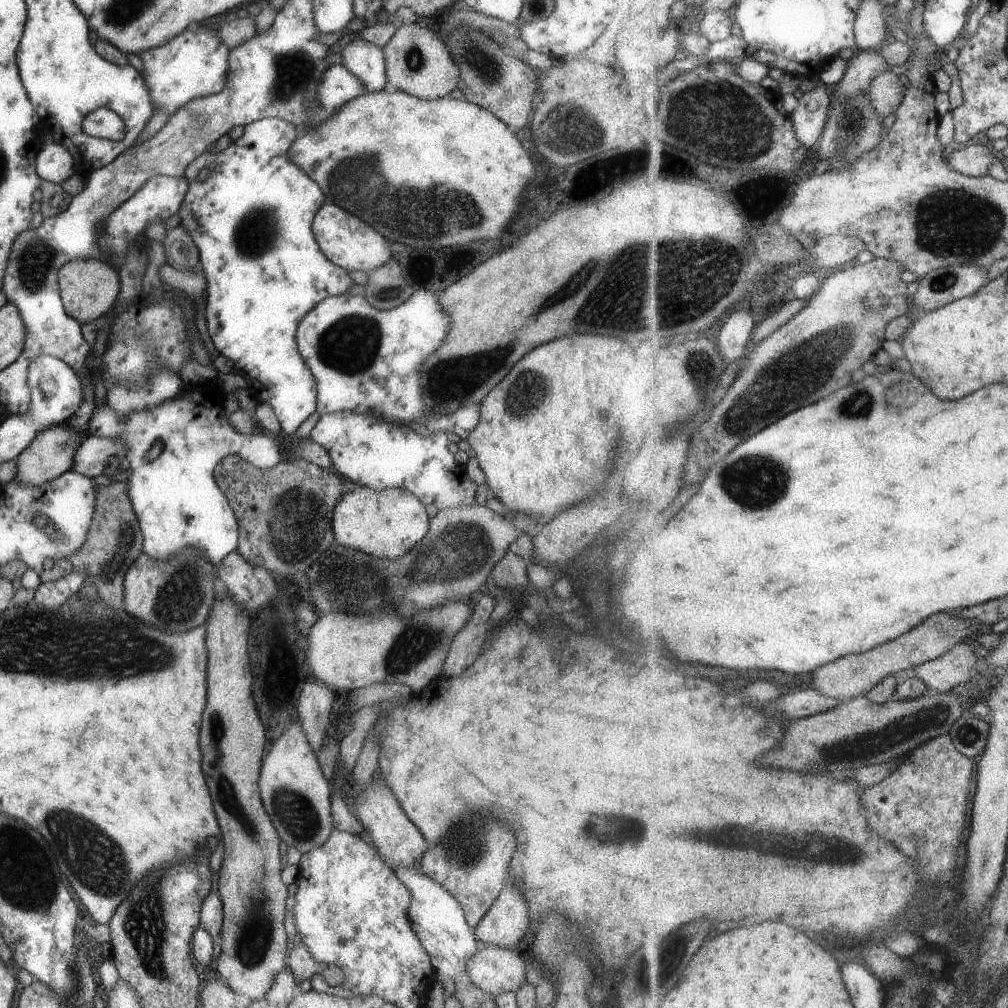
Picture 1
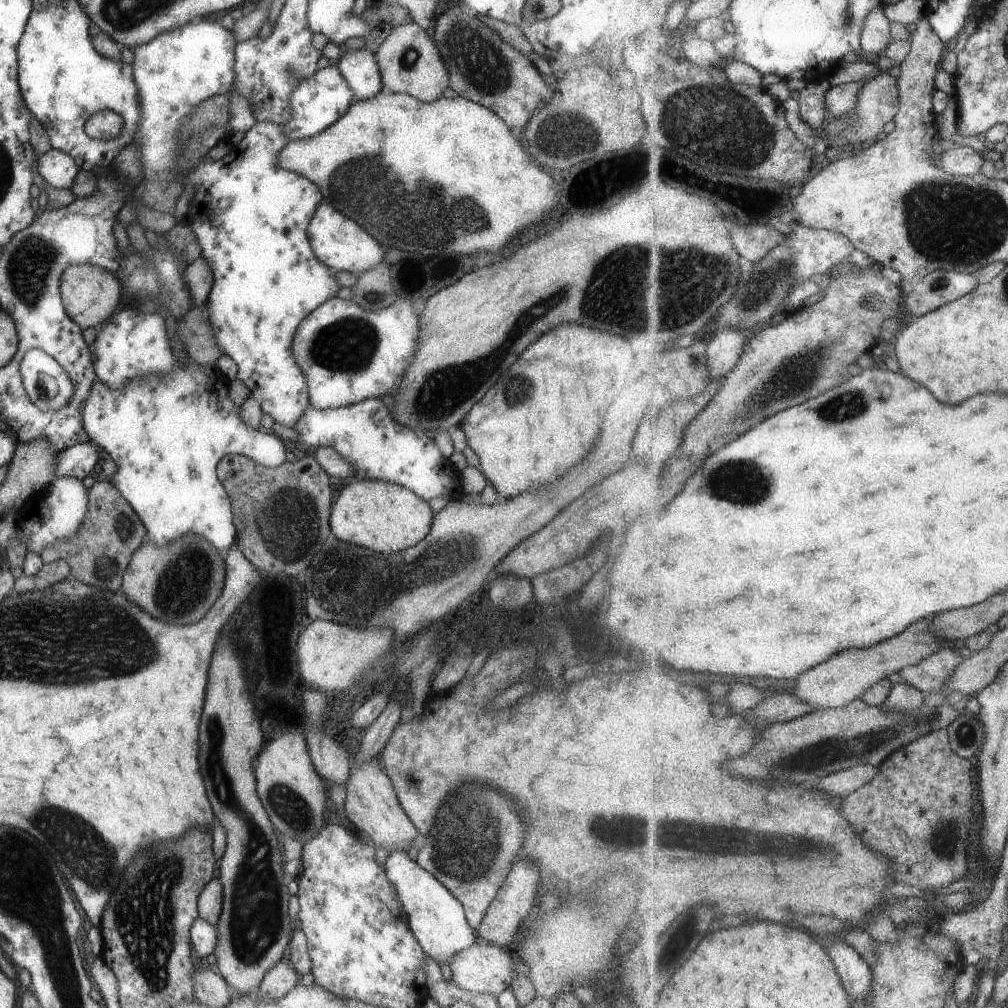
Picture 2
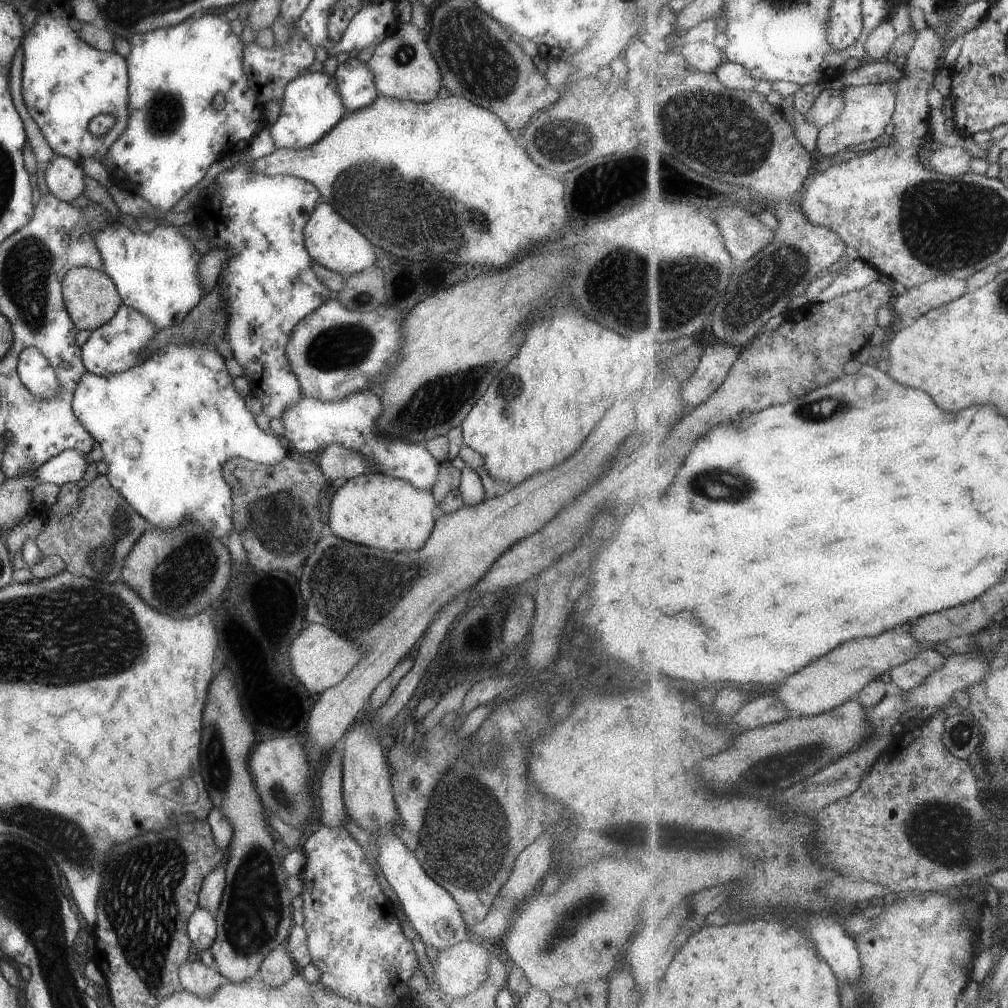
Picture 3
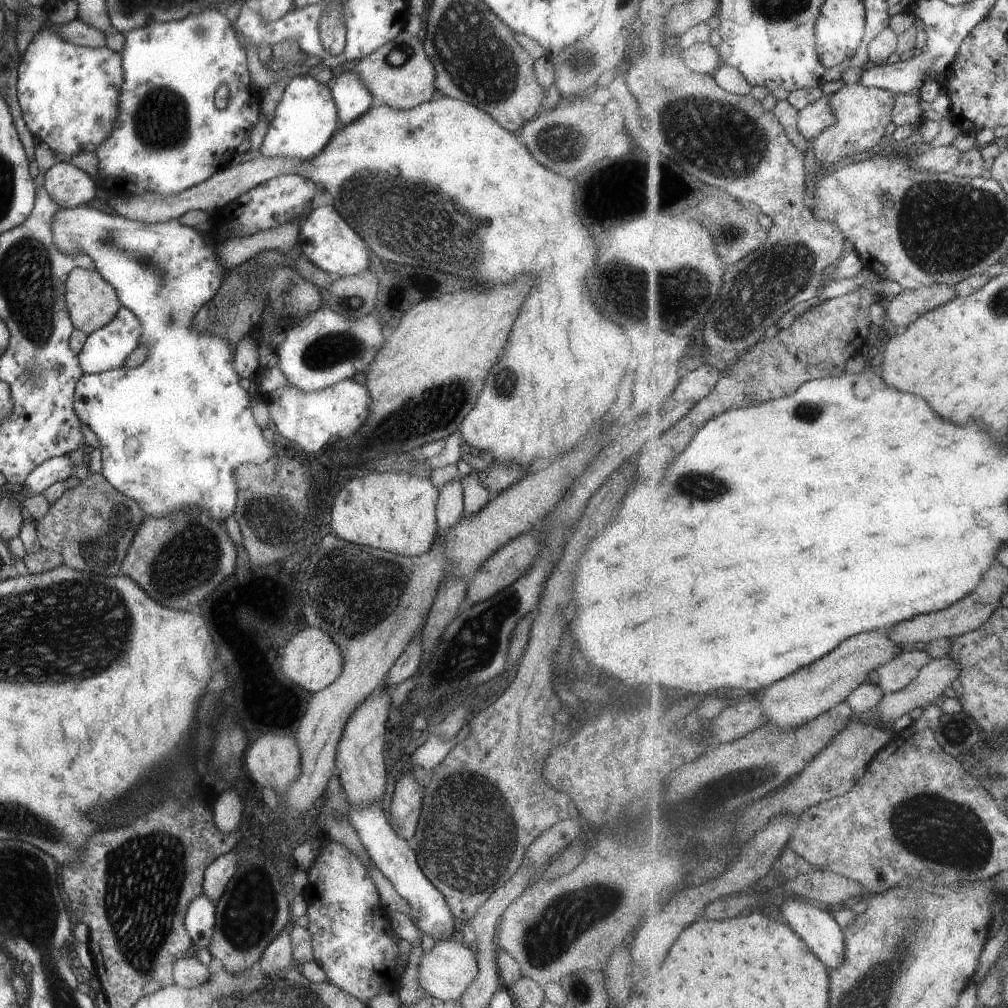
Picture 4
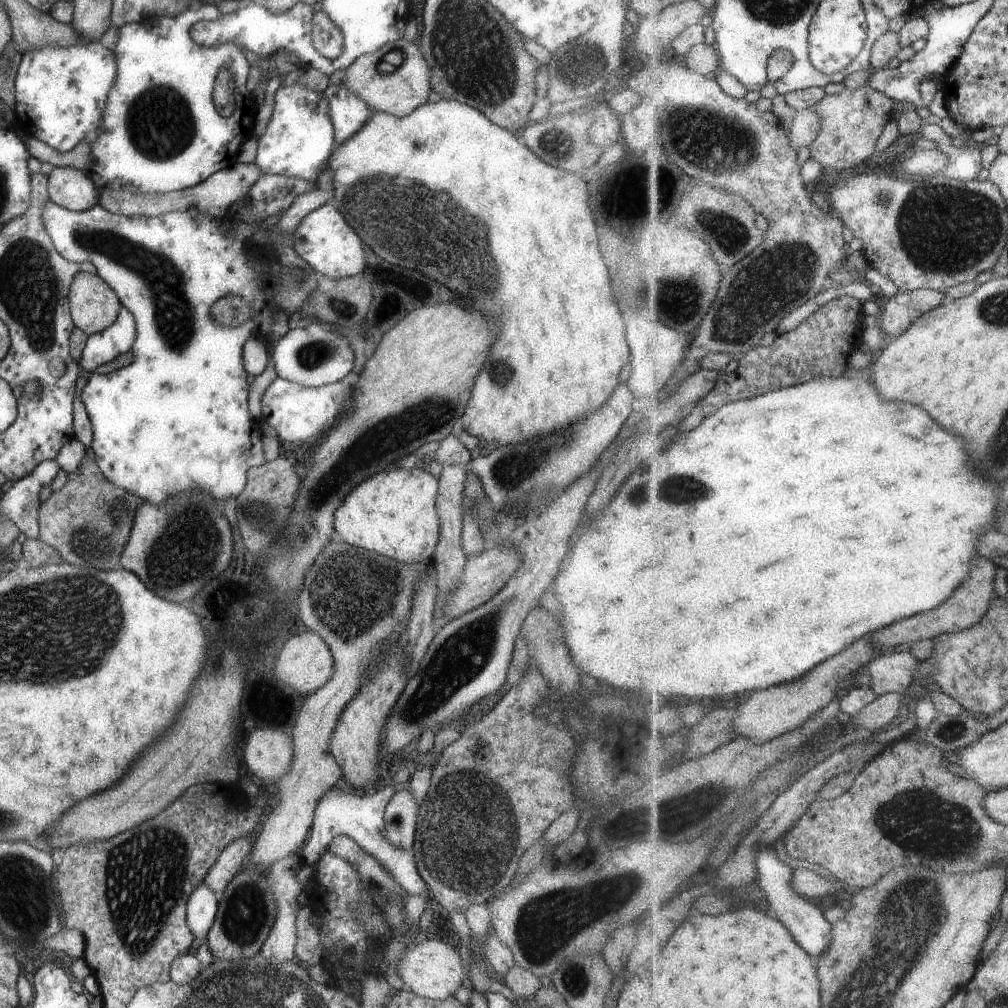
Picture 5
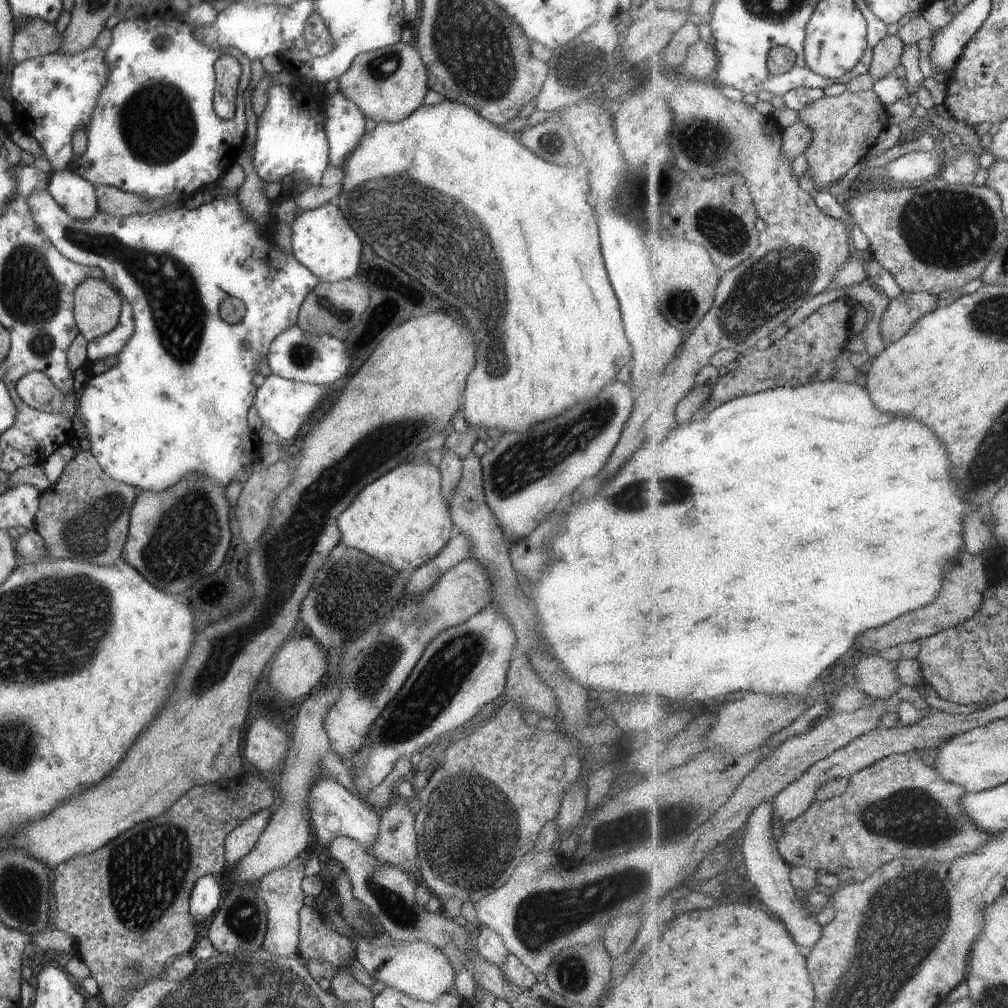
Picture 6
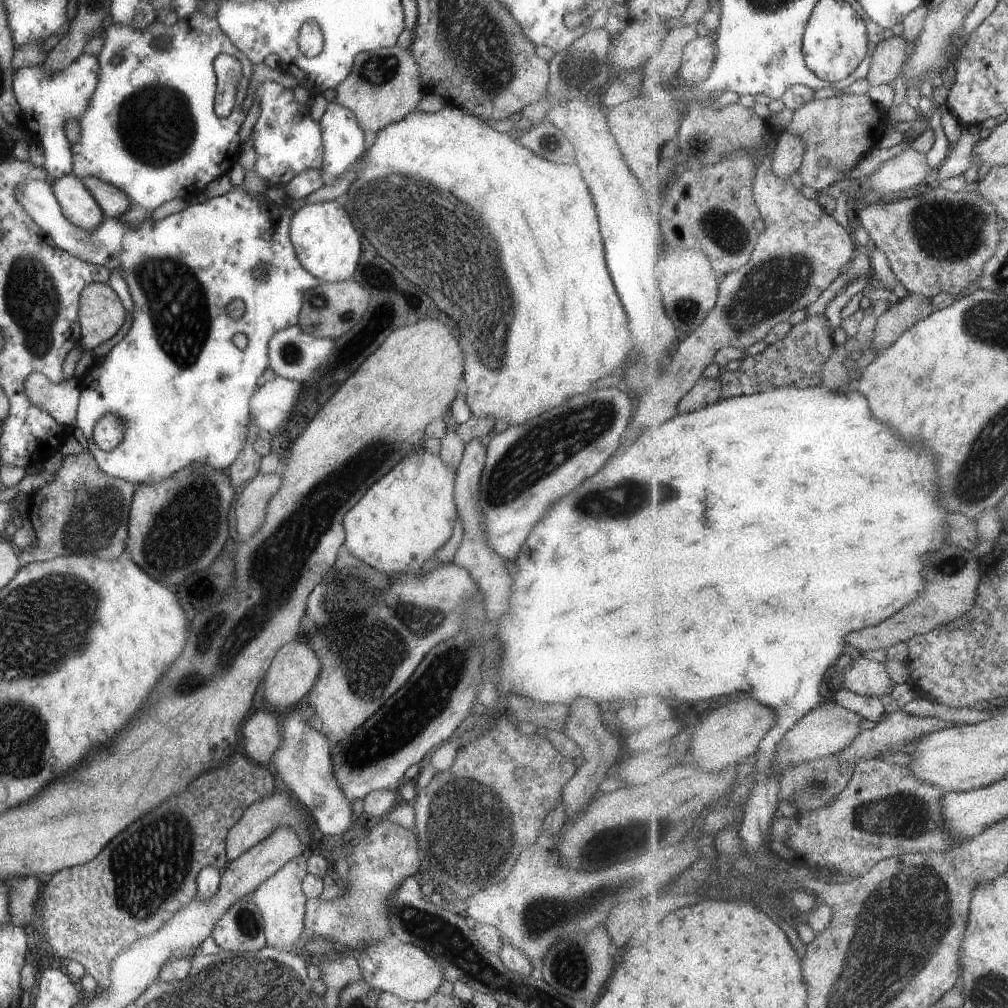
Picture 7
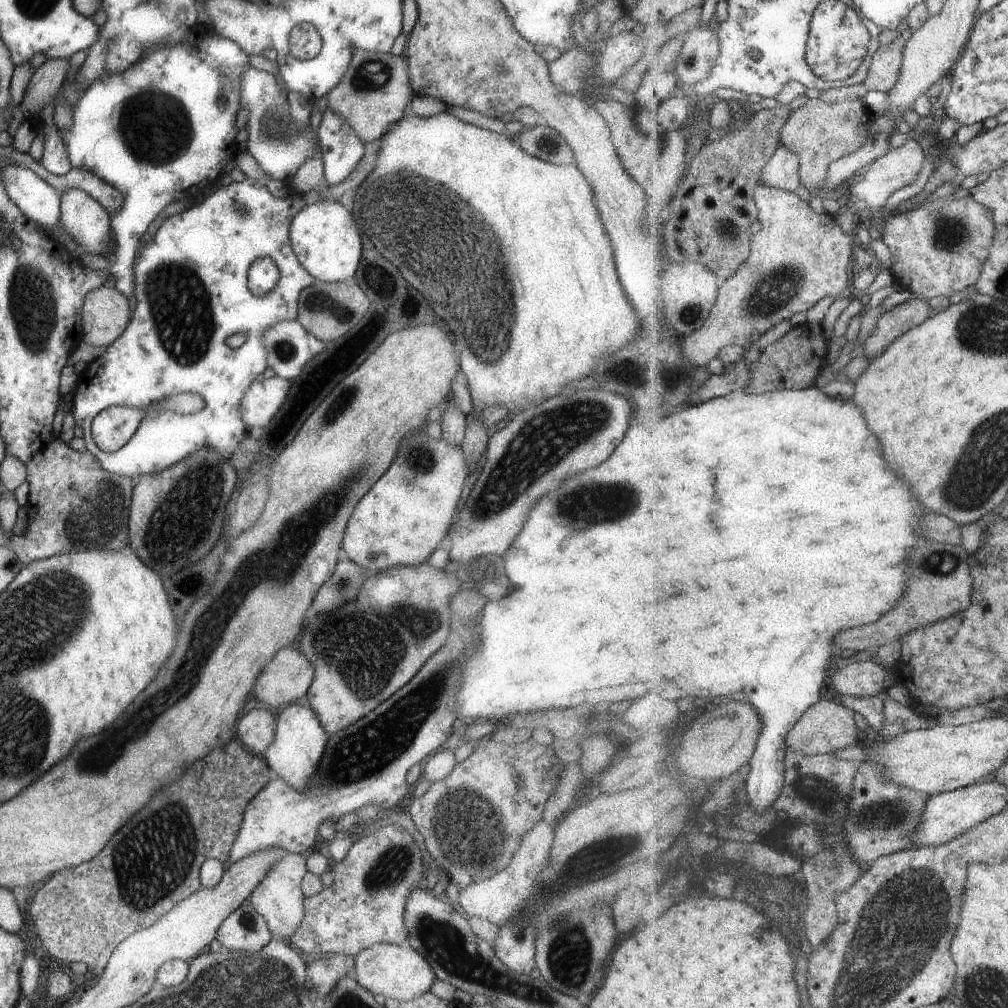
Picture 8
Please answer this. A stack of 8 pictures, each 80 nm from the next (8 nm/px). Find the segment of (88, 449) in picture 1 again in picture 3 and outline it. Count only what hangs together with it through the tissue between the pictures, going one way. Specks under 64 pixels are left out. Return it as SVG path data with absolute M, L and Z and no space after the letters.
M65 449L48 458L34 472L38 484L44 482L53 482L57 485L76 483L88 466L85 464L84 454L86 453L77 449Z

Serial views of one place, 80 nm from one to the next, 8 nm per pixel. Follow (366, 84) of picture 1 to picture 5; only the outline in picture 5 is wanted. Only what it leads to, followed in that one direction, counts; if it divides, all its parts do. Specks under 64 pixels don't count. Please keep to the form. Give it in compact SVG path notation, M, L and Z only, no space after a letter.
M329 83L322 92L328 97L329 116L334 128L334 144L339 146L371 115L367 104L343 83Z

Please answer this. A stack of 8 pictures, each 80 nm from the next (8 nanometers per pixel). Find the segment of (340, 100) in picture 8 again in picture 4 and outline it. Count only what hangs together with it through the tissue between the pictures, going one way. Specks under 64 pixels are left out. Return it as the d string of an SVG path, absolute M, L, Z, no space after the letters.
M406 27L391 40L380 44L373 52L361 58L353 70L360 74L373 100L376 103L386 104L388 108L403 110L413 108L429 101L436 89L433 64L427 60L422 42Z

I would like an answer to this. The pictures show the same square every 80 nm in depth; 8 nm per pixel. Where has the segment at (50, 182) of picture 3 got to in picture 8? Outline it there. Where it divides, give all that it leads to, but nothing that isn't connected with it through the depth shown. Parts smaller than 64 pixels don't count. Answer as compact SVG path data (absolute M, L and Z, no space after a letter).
M71 187L60 192L58 226L89 254L103 254L110 241L110 214L86 192Z

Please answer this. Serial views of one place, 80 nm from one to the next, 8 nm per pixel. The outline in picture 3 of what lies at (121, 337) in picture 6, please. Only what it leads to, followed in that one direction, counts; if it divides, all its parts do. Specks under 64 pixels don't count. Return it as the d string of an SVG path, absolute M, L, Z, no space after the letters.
M122 304L105 324L92 330L91 335L80 346L81 360L86 366L86 372L98 377L108 377L140 365L149 358L145 351L153 336L155 336L155 325L152 325L144 314Z

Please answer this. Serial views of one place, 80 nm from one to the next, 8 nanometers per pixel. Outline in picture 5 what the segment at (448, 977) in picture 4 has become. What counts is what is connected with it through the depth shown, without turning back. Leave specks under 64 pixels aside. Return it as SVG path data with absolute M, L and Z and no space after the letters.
M429 937L416 946L408 945L397 966L397 974L403 982L403 988L417 996L434 1001L442 1001L461 987L461 978L465 974L459 959L458 947L446 943L443 938Z

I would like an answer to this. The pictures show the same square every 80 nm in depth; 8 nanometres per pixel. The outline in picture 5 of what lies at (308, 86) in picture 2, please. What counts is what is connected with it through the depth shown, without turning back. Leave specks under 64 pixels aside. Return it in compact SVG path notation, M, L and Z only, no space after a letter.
M299 83L278 87L273 96L270 118L256 143L254 163L263 175L297 177L315 183L317 176L325 170L335 146L328 97Z

